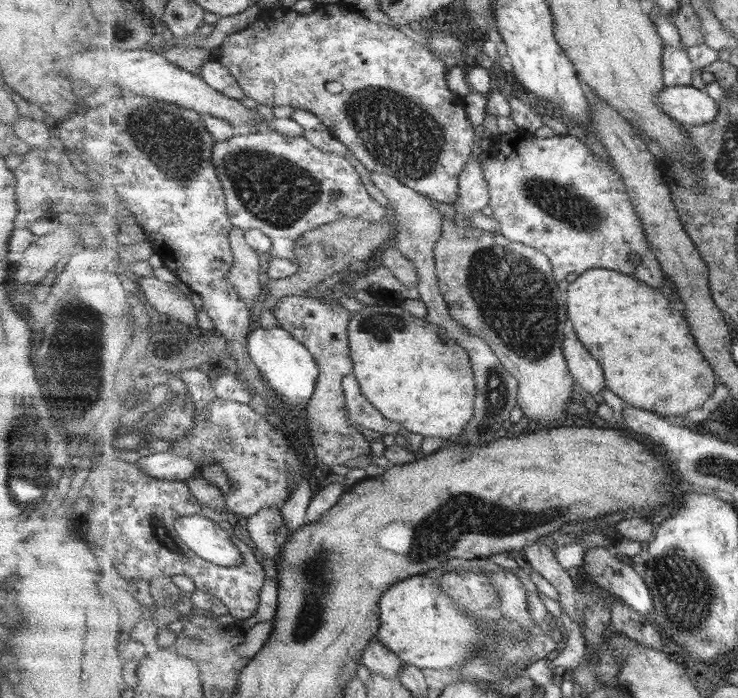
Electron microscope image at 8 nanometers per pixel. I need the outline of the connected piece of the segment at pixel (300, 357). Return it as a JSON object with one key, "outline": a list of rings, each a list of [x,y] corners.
{"outline":[[[255,325],[248,336],[248,351],[269,386],[288,404],[294,415],[303,421],[305,408],[320,378],[320,364],[313,358],[308,346],[297,340],[289,329],[279,326],[263,330]]]}

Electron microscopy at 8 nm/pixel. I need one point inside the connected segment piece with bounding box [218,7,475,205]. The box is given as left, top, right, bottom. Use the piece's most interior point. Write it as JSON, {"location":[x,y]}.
{"location":[396,113]}

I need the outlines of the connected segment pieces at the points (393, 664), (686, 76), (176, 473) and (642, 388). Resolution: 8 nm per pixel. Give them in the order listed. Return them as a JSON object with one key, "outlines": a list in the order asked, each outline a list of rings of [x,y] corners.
{"outlines":[[[[375,638],[364,650],[363,664],[371,674],[378,674],[383,678],[399,678],[404,661],[392,650],[389,650],[381,641]]],[[[667,46],[663,51],[665,85],[669,86],[693,86],[694,62],[690,59],[687,47]]],[[[169,450],[158,453],[137,453],[135,456],[139,468],[145,474],[159,479],[186,481],[199,476],[201,472],[194,460]]],[[[592,268],[569,286],[567,306],[581,342],[603,364],[607,386],[629,404],[637,408],[649,408],[651,412],[666,417],[681,416],[685,412],[701,408],[715,392],[719,382],[713,365],[709,364],[697,346],[695,336],[691,334],[691,324],[683,312],[675,310],[663,292],[616,270]]]]}

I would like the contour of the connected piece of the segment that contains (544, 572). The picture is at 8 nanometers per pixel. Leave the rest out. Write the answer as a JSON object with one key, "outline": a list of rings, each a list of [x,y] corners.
{"outline":[[[540,538],[528,546],[523,554],[533,570],[541,574],[560,594],[559,604],[567,611],[567,615],[579,624],[580,610],[577,606],[577,588],[568,571],[558,562],[556,553],[545,544],[547,538]]]}

